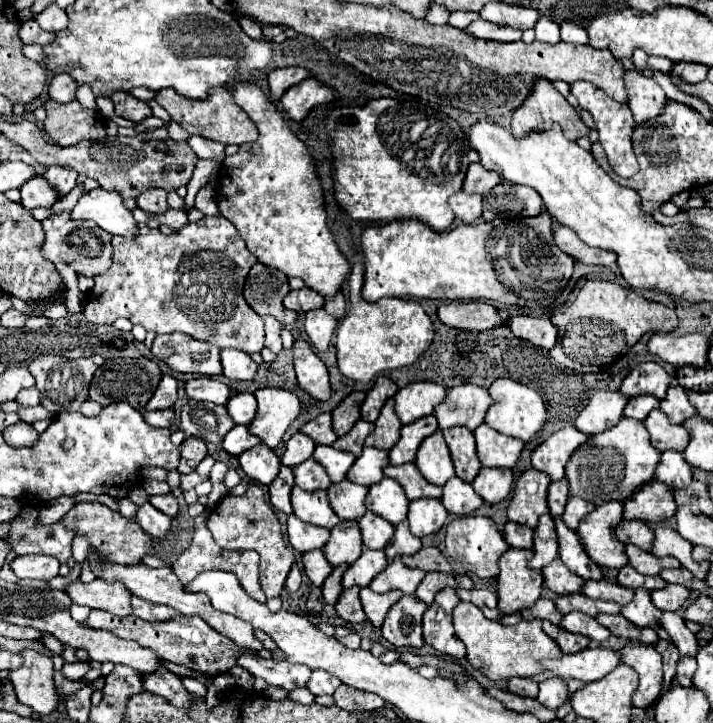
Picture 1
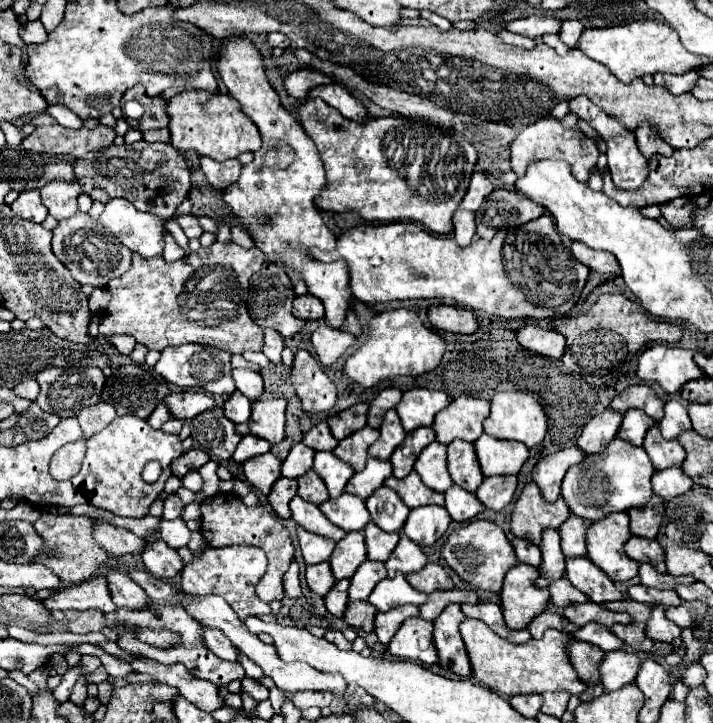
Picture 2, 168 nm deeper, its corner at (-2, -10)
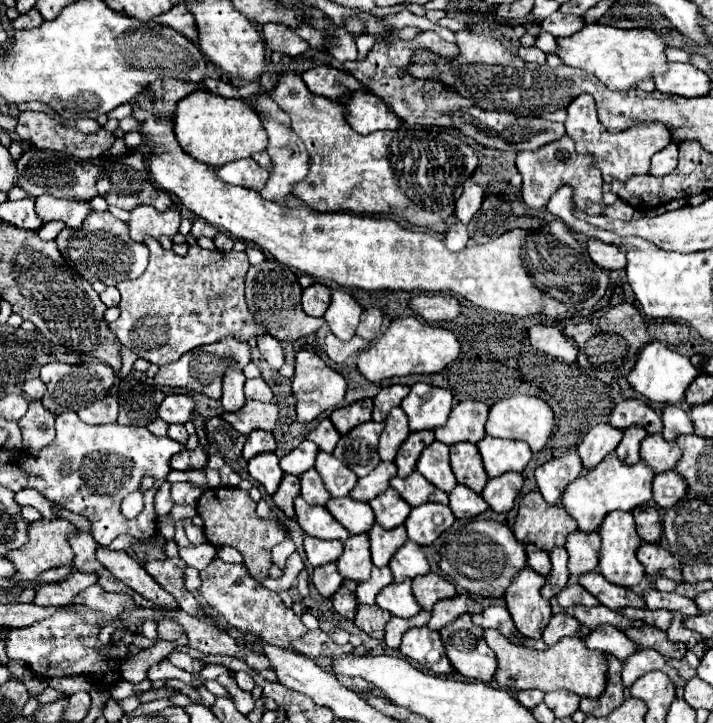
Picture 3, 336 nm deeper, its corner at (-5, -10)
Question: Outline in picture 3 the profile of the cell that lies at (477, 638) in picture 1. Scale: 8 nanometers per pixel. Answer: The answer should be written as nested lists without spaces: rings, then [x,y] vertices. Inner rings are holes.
[[[486,630],[484,640],[498,656],[496,682],[504,690],[512,690],[512,692],[530,690],[530,688],[538,688],[542,692],[568,690],[578,694],[580,698],[598,698],[606,688],[608,662],[604,654],[592,652],[590,648],[586,648],[584,640],[580,638],[572,638],[572,636],[564,638],[558,644],[550,646],[546,652],[512,644],[508,638],[504,638],[496,630]],[[552,686],[558,686],[558,688],[552,688]]]

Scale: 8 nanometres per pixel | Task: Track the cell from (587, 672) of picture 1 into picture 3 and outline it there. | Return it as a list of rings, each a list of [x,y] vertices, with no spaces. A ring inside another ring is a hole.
[[[648,648],[638,650],[636,654],[632,654],[632,656],[624,662],[622,682],[624,682],[626,688],[630,688],[640,676],[644,676],[644,674],[648,674],[648,672],[652,672],[652,670],[664,672],[674,684],[680,684],[680,682],[682,682],[682,678],[678,676],[678,670],[674,670],[660,652],[648,650]]]

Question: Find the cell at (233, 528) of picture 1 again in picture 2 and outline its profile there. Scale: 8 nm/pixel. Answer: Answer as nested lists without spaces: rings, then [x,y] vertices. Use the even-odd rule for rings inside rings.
[[[217,494],[201,502],[201,534],[207,540],[207,544],[213,548],[223,548],[223,546],[233,546],[233,544],[259,546],[267,554],[269,566],[267,566],[265,576],[257,584],[257,596],[265,602],[283,600],[285,596],[283,574],[293,562],[293,544],[289,538],[289,530],[281,524],[281,520],[273,512],[269,512],[261,504],[247,508],[241,502],[241,498],[231,496],[231,494]]]

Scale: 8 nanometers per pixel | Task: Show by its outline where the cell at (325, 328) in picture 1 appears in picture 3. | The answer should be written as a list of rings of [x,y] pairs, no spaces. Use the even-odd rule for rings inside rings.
[[[328,334],[326,336],[326,354],[330,356],[330,360],[334,362],[344,362],[348,356],[356,354],[358,350],[364,350],[368,346],[368,340],[360,338],[360,336],[354,336],[352,340],[344,342],[344,340],[338,340],[336,336]]]

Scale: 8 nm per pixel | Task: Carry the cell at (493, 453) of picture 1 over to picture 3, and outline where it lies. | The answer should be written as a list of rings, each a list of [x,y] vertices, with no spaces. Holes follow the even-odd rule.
[[[492,436],[480,440],[478,450],[482,454],[484,468],[490,478],[496,478],[504,472],[522,472],[532,458],[532,450],[528,448],[528,444]]]

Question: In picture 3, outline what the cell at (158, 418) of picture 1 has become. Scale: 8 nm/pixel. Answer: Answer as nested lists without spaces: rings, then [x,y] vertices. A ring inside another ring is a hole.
[[[170,424],[170,428],[168,428],[168,436],[170,436],[172,440],[180,442],[182,446],[184,446],[186,440],[188,440],[188,432],[186,432],[186,428],[184,428],[182,424]]]

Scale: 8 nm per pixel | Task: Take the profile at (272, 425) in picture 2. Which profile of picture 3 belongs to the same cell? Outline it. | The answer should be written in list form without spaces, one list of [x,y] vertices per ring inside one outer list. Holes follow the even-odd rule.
[[[246,400],[238,412],[224,412],[222,418],[232,424],[240,434],[250,434],[252,430],[272,430],[278,422],[278,406]]]

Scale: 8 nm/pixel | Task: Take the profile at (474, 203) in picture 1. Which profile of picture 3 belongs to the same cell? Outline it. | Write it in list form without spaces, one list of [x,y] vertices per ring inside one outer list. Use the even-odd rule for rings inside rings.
[[[448,216],[446,224],[448,224],[448,230],[444,234],[446,248],[452,250],[452,252],[462,250],[466,246],[466,242],[468,242],[468,230],[466,230],[466,226],[460,224],[460,220],[456,220],[456,216]]]

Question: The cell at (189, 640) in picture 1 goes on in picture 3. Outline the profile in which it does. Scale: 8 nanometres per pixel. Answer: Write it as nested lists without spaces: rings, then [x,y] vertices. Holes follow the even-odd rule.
[[[98,546],[96,558],[104,568],[108,568],[118,580],[122,580],[126,586],[136,590],[140,596],[144,596],[152,602],[158,602],[162,606],[178,608],[174,596],[164,592],[164,588],[160,588],[160,584],[156,584],[156,580],[152,576],[148,576],[148,572],[136,560],[132,560],[126,552],[108,550],[104,546]]]

